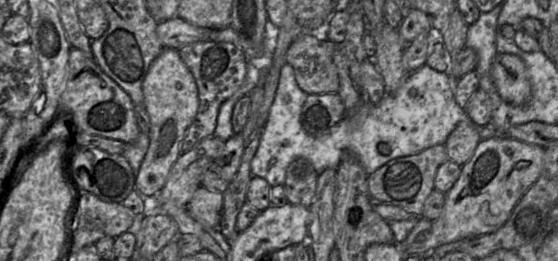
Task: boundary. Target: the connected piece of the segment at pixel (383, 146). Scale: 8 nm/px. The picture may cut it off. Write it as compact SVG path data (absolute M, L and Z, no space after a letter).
M285 63L280 70L264 133L250 163L251 174L263 178L271 187L284 184L286 169L297 158L307 159L319 175L326 169L337 169L345 155L351 155L369 175L392 159L444 145L456 126L469 118L455 100L452 78L427 64L412 72L396 92L385 94L377 104L361 101L357 107L346 111L343 119L321 138L309 136L300 125L301 108L307 96L296 82L294 69Z

